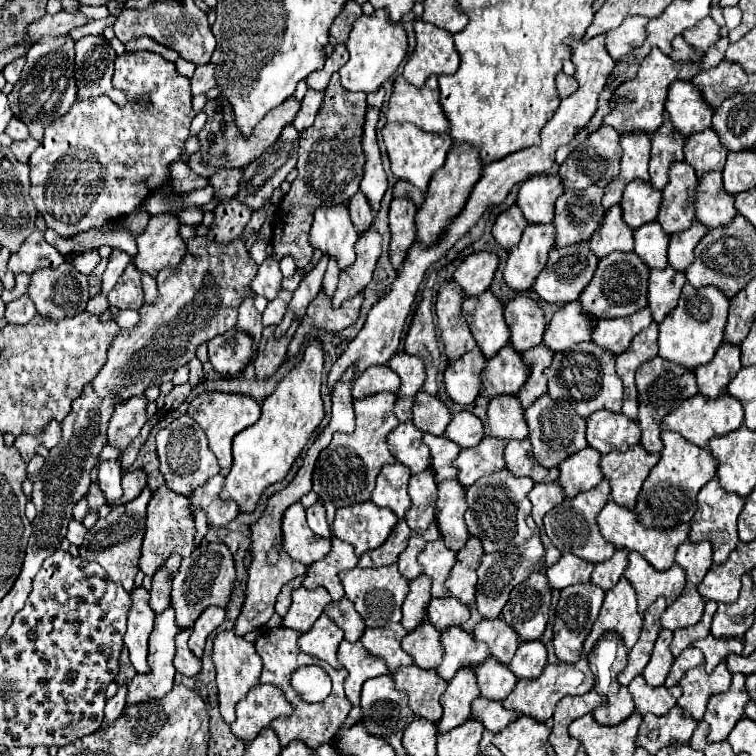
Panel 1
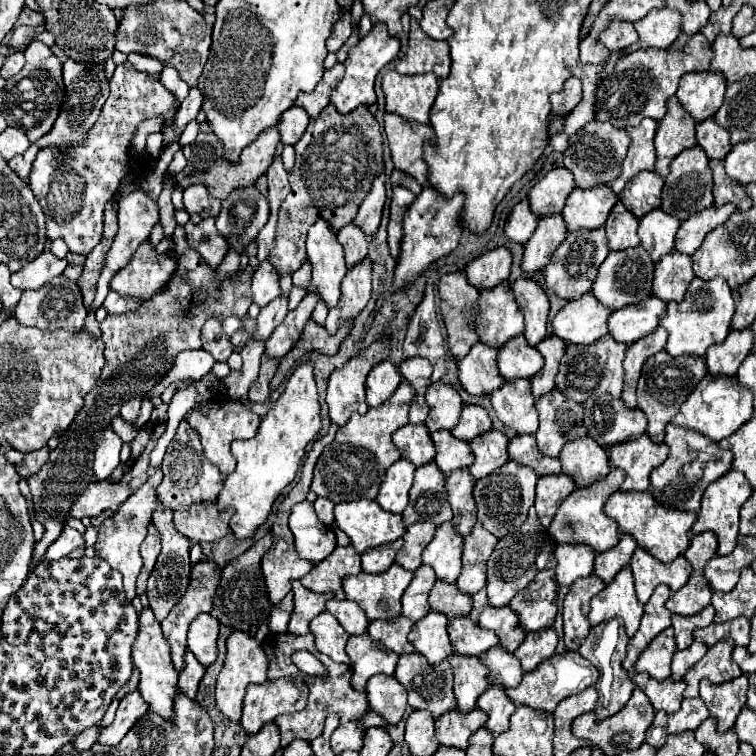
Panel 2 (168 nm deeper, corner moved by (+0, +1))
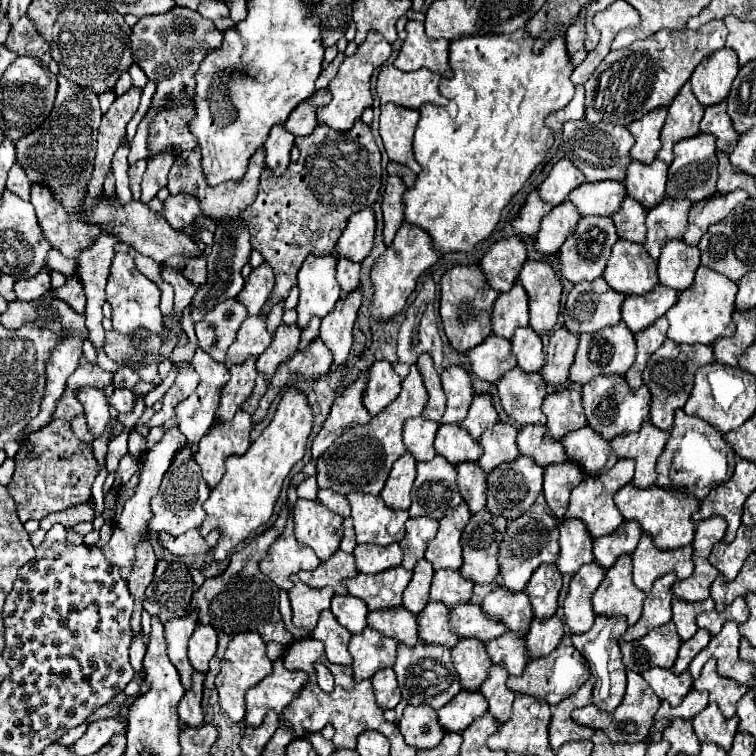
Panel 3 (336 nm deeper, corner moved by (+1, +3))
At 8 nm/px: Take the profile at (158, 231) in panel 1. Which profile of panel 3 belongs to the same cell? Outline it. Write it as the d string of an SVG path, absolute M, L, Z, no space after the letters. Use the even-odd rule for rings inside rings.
M124 252L116 254L116 258L110 266L110 278L108 278L108 284L106 284L106 300L114 310L112 322L114 322L114 328L118 332L128 334L128 332L132 332L140 326L148 328L150 332L162 332L164 320L162 320L162 312L158 308L160 294L162 292L160 292L158 284L148 280L142 272L138 272L138 268L134 264L134 258L130 258Z

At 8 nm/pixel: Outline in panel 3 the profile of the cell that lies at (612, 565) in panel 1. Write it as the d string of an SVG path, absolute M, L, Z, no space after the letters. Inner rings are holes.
M622 522L612 534L594 540L594 558L602 568L614 566L618 556L632 554L642 530L634 522Z

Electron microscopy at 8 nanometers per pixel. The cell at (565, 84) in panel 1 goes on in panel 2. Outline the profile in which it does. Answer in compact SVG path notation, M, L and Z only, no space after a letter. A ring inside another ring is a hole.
M571 78L565 82L565 88L557 94L551 94L551 112L563 112L567 114L569 110L573 110L579 102L583 100L583 92L581 92L581 82L577 78Z

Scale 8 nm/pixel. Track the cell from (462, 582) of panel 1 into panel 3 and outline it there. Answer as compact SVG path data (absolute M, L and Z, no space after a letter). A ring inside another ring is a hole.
M482 510L472 514L462 532L464 564L460 568L462 576L474 584L490 584L498 576L498 544L506 532L506 520L502 516L490 516Z

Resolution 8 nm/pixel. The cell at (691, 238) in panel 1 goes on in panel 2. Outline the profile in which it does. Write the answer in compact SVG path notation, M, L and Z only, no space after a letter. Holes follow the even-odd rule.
M727 204L727 206L711 206L707 210L701 210L699 214L691 214L685 222L681 222L681 228L675 238L675 250L689 256L695 254L695 250L701 246L707 232L727 222L733 212L735 206Z

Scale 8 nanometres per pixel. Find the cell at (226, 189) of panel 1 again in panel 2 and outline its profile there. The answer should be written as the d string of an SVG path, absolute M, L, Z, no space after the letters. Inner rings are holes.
M189 186L183 190L183 208L189 214L197 212L201 218L215 218L221 210L221 202L211 198L203 186Z

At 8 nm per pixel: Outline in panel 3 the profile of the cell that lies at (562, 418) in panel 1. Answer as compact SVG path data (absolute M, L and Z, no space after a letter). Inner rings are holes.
M578 388L556 390L546 394L542 412L546 414L546 436L560 440L564 434L586 426L586 416L582 410L582 398Z

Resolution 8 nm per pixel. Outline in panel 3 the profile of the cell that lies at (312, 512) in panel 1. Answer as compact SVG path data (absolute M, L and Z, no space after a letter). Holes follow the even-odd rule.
M320 490L320 492L318 492L318 502L320 502L322 506L326 506L328 510L332 510L334 514L342 516L342 518L348 518L348 516L350 516L348 500L346 500L346 496L342 496L342 494L338 494L338 492Z

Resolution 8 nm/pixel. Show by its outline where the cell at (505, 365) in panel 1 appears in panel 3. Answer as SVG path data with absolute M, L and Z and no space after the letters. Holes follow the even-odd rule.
M522 326L514 332L512 352L518 360L518 368L524 372L540 372L544 366L544 350L540 336L530 328Z

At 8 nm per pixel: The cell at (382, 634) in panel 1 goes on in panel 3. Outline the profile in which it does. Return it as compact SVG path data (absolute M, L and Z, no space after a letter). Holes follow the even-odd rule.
M390 608L382 612L368 614L368 626L386 636L396 638L400 644L414 648L418 642L416 636L416 616L406 608Z

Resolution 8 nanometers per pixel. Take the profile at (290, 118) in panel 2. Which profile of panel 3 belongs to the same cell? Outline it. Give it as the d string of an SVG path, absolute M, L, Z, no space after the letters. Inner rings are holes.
M276 124L264 144L266 148L266 168L272 168L276 176L284 172L290 162L290 150L294 146L294 134L286 130L284 124Z

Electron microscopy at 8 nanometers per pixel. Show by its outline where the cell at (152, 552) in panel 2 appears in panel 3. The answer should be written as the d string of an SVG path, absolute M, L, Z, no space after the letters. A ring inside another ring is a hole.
M150 542L138 544L136 548L136 562L134 562L134 570L130 574L128 580L128 588L134 596L134 614L132 614L132 630L134 636L140 632L140 612L142 612L142 600L144 600L144 590L146 586L152 582L152 574L154 574L154 566L156 566L156 554Z

